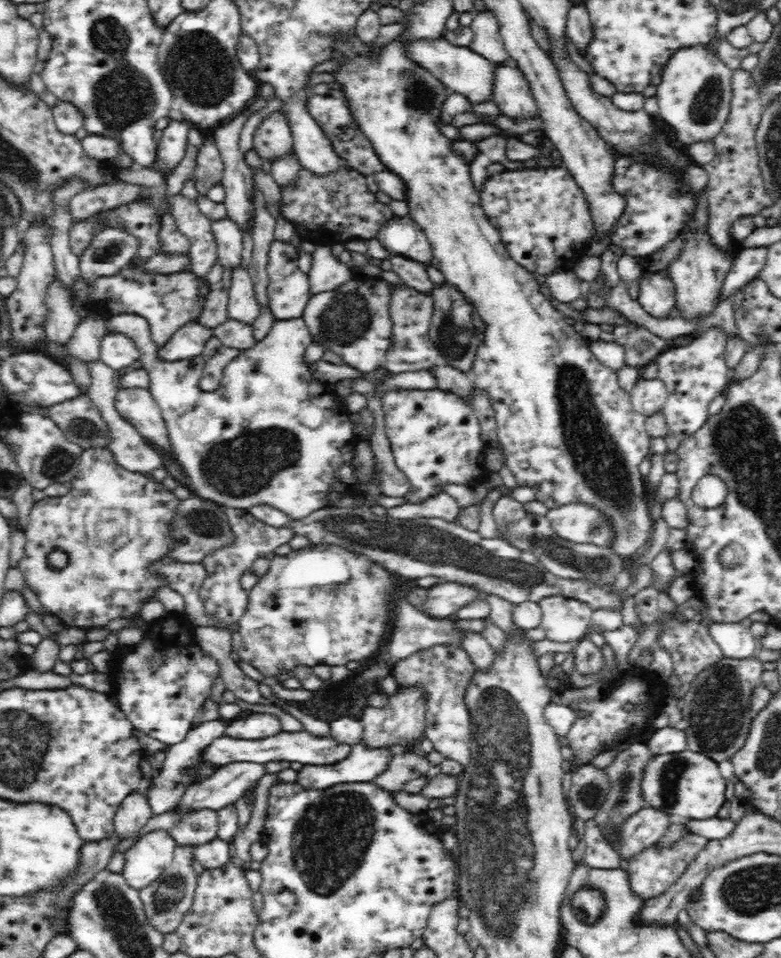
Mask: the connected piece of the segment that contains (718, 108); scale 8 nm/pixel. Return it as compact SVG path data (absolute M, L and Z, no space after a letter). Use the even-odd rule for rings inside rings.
M682 46L675 49L668 57L664 70L656 81L659 117L667 125L675 140L678 140L683 147L692 146L694 142L713 142L714 138L720 134L730 114L732 74L732 69L722 62L720 57L712 54L706 46Z

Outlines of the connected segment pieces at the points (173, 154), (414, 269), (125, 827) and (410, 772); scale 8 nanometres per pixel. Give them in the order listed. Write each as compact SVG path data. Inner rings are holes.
M172 120L162 129L162 138L157 144L158 160L162 169L174 169L186 152L188 129L186 121Z
M392 254L389 260L392 264L391 270L401 278L403 284L418 292L431 292L433 283L424 264L396 254Z
M136 791L129 794L120 803L118 810L113 818L115 834L122 838L137 836L150 817L155 813L151 810L148 799L142 793Z
M395 756L389 760L387 767L373 780L373 782L390 792L399 792L406 782L419 776L426 775L431 767L426 757L419 756Z

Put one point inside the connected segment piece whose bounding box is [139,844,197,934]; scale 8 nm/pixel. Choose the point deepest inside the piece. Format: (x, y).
(165, 902)

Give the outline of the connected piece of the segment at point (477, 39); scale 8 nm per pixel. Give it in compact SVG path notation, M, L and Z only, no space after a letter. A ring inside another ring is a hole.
M490 9L478 11L469 26L474 31L474 38L468 47L486 57L492 64L517 66L516 61L506 51L499 31L499 20Z

